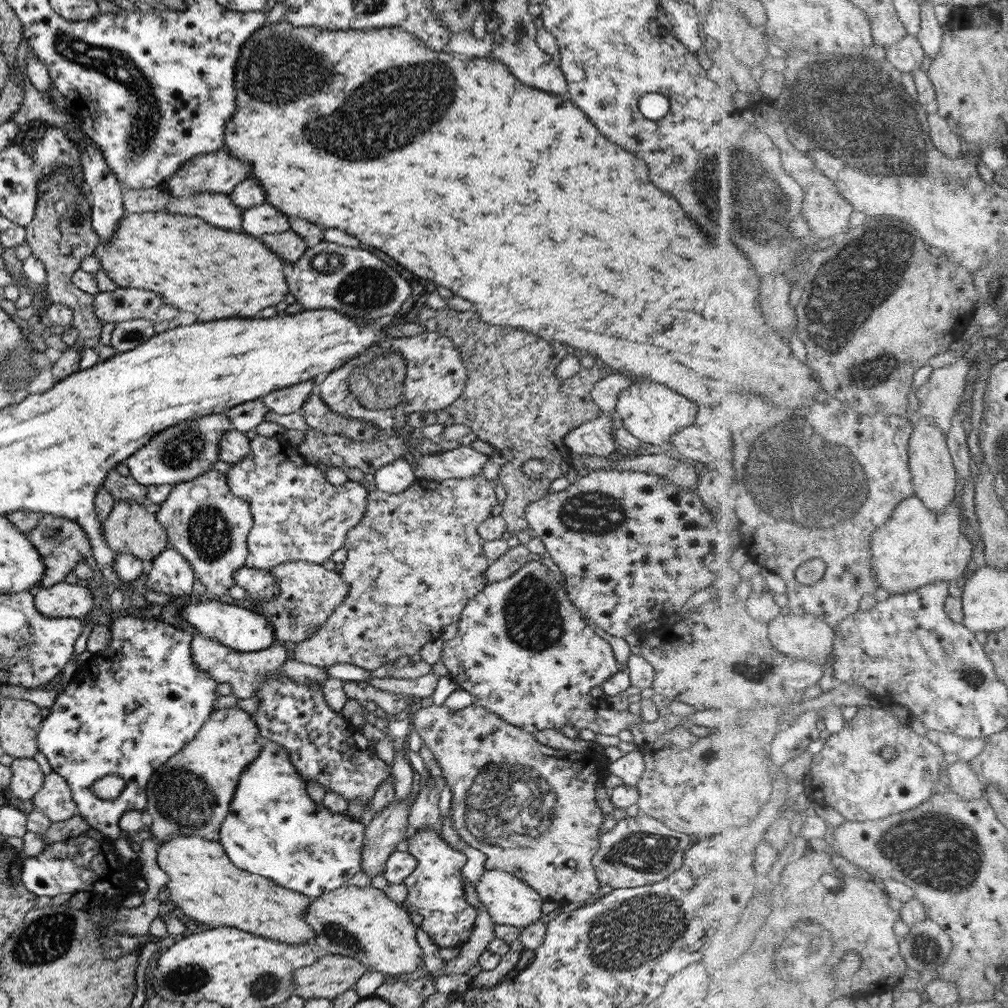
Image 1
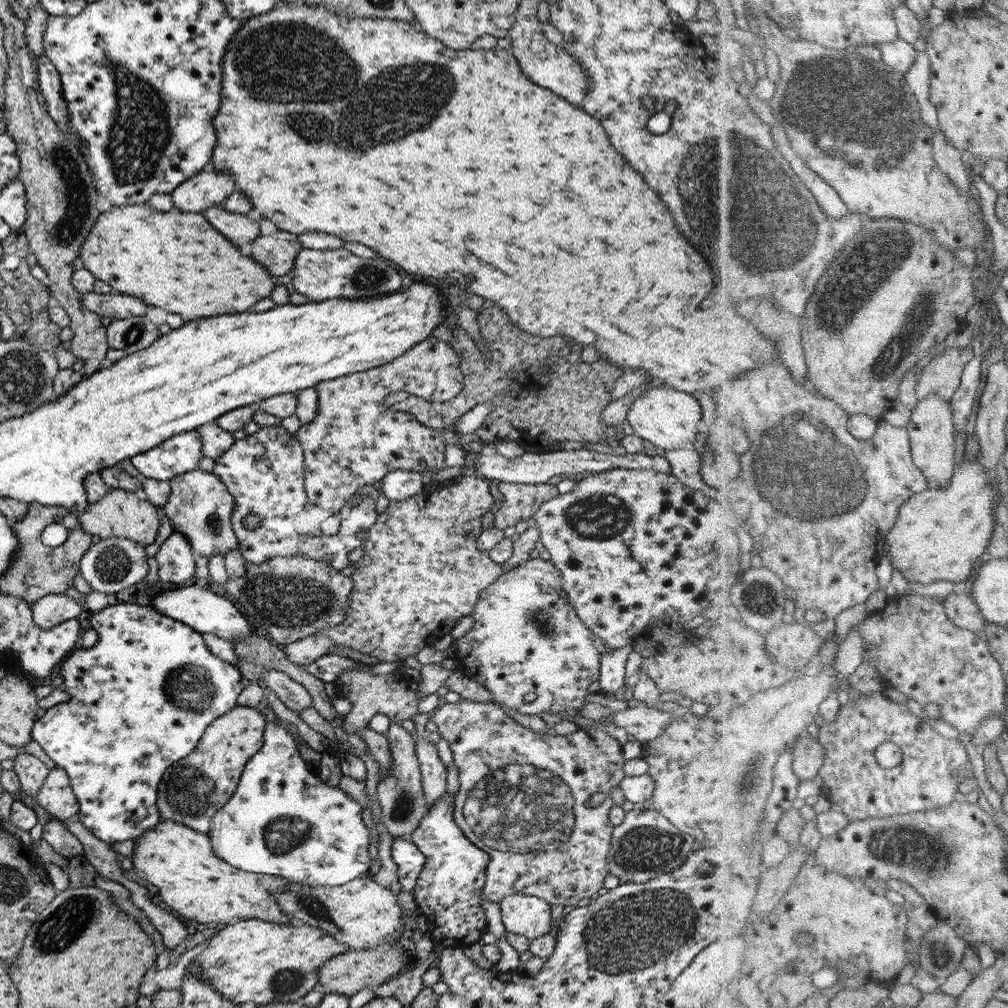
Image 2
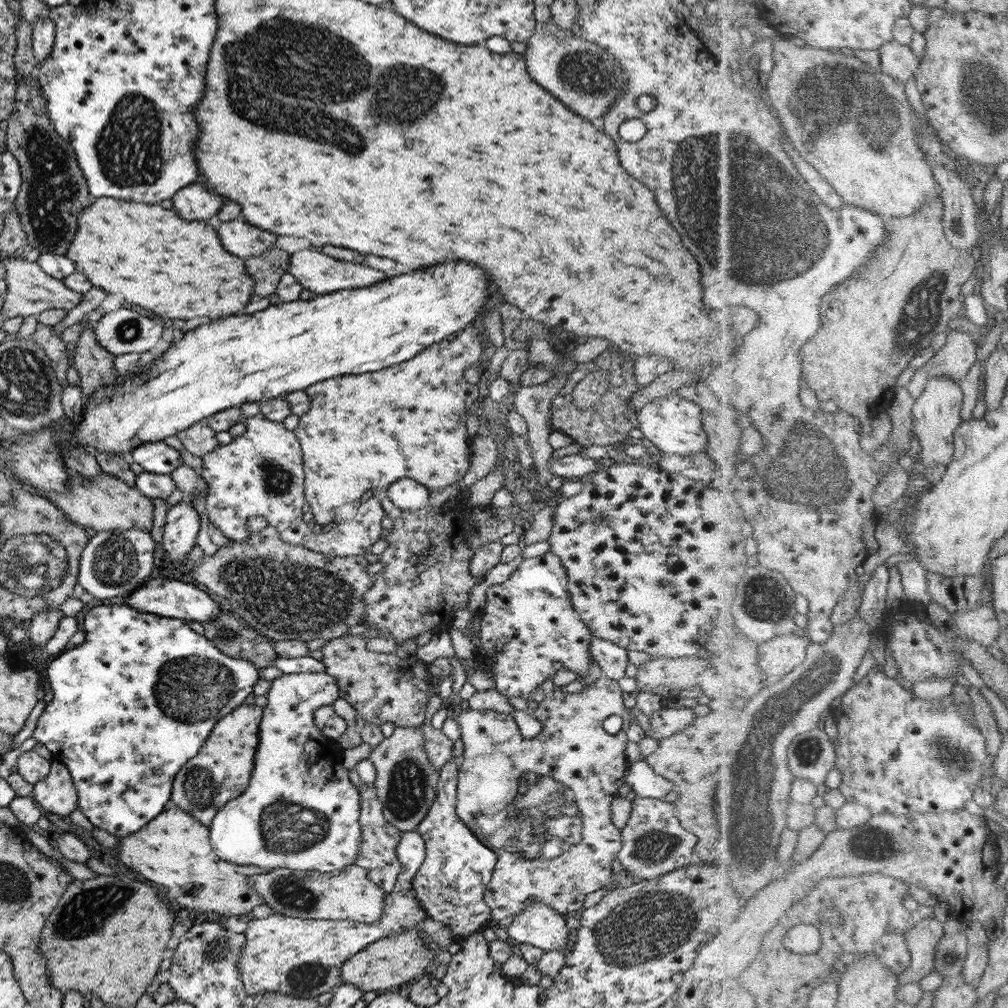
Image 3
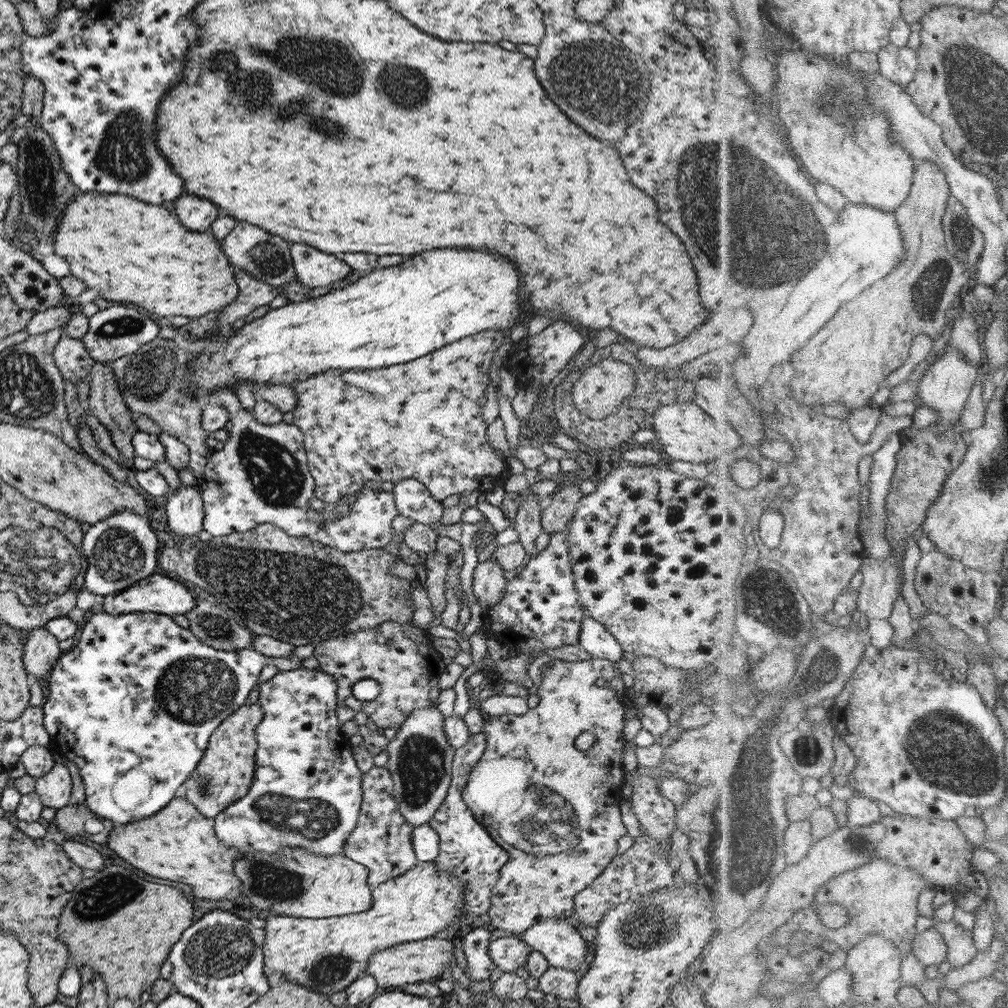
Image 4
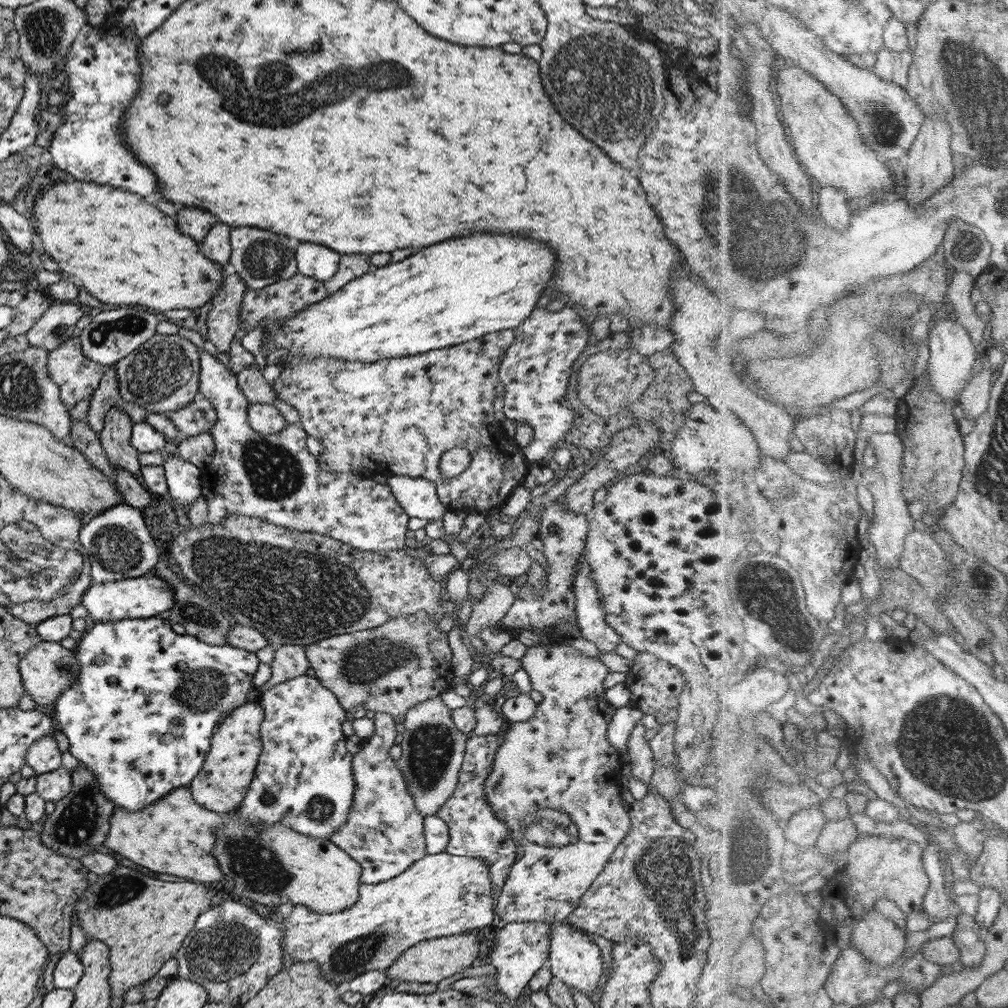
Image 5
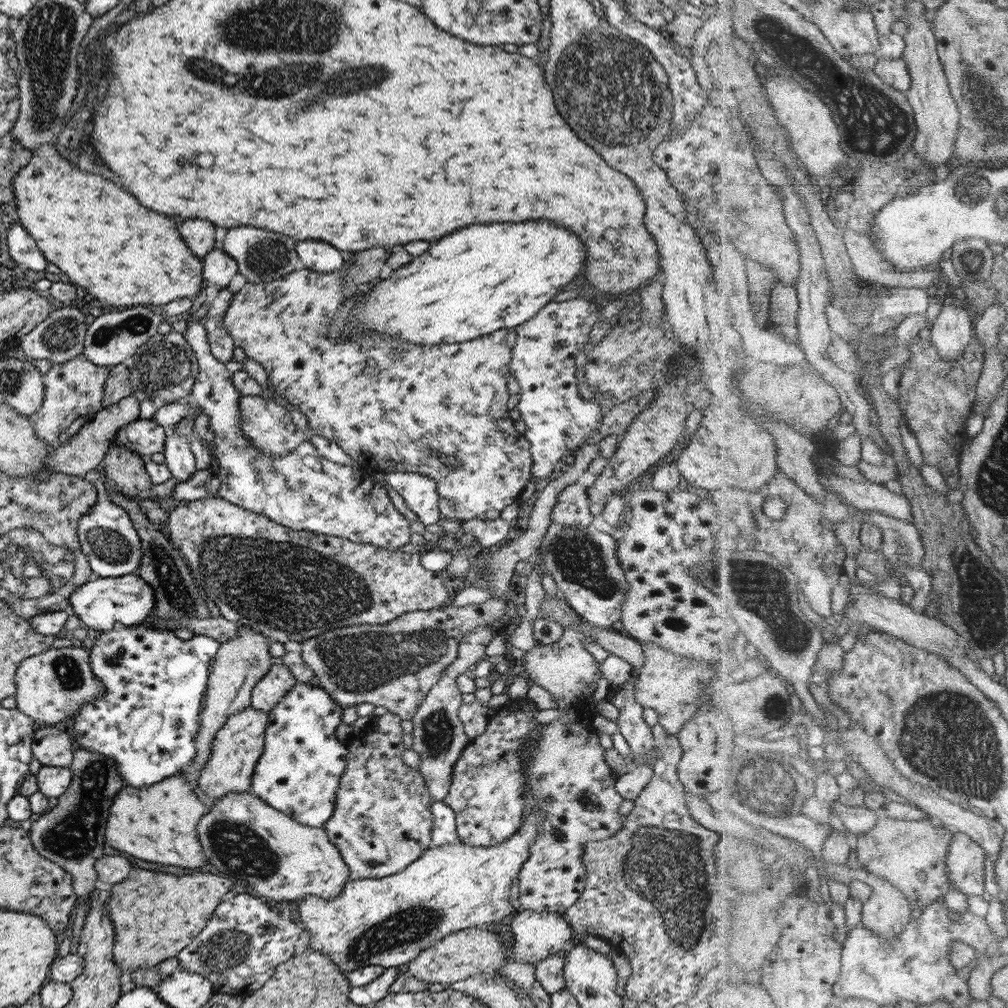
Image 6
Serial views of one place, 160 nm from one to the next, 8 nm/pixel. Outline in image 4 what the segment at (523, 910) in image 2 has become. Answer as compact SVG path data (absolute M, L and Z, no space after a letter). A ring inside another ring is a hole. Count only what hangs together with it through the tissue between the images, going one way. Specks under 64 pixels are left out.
M553 917L536 922L521 932L519 938L533 951L543 955L548 966L574 973L585 962L585 940L577 933L576 924L568 918Z

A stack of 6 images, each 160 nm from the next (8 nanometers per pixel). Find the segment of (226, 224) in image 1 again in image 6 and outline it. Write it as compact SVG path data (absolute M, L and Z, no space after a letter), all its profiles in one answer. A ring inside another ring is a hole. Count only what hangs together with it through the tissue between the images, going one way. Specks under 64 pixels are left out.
M259 228L228 229L221 242L222 251L236 262L236 272L242 274L247 283L269 282L301 268L294 246L292 238Z

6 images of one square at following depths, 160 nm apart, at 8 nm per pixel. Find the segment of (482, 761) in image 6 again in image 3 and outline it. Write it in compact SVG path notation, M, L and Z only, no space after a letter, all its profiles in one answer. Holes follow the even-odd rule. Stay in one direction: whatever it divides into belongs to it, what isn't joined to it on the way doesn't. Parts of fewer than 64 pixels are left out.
M461 756L457 759L450 757L438 768L440 773L435 799L414 830L425 844L426 855L411 881L415 898L426 912L426 916L447 926L456 941L473 936L475 931L483 930L491 919L490 908L483 902L483 893L496 864L495 851L483 846L455 816L460 760Z

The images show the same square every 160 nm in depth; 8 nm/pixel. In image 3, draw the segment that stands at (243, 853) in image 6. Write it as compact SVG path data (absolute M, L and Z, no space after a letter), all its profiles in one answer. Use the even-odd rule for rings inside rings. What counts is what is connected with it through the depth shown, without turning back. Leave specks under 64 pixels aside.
M351 864L345 870L319 874L315 870L287 870L277 868L263 875L251 876L253 890L275 915L313 920L352 920L375 922L382 915L386 895L377 885L367 879L367 872Z

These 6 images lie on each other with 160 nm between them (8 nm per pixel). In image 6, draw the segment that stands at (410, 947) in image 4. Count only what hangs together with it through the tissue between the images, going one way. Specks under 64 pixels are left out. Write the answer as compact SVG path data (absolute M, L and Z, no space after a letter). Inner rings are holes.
M482 926L459 930L421 951L411 962L407 962L407 972L428 984L451 984L476 974L500 974L507 952L503 943L497 933Z

